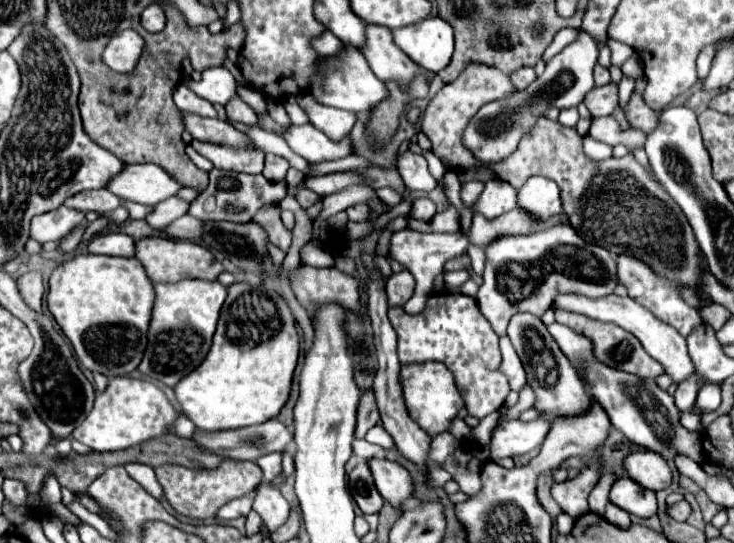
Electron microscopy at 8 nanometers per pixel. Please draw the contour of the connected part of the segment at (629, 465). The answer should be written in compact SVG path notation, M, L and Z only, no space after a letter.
M633 451L623 459L625 475L651 491L661 491L671 483L671 469L661 455L653 451Z

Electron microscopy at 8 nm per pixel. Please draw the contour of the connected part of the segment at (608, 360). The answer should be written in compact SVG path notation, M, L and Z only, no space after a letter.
M563 309L555 311L555 321L571 327L579 335L587 335L587 339L591 339L591 343L595 347L595 357L599 359L599 363L603 363L607 367L615 367L619 371L627 371L627 373L639 375L643 379L655 379L663 373L663 367L653 357L649 357L645 353L639 339L635 335L631 335L629 331L625 331L623 327L615 325L615 323L595 321L591 317L585 317L585 315L579 315L579 313L569 313L569 311L563 311Z

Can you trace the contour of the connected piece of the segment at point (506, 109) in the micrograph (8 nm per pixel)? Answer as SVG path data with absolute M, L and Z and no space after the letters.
M581 33L577 41L567 45L561 53L557 53L545 67L543 75L539 75L527 89L515 91L501 101L485 103L469 121L469 127L463 131L463 145L473 153L473 157L485 165L499 163L507 159L519 145L519 141L531 133L539 117L545 117L547 109L557 107L559 111L577 107L585 95L595 87L593 85L593 67L597 63L597 45L589 33Z

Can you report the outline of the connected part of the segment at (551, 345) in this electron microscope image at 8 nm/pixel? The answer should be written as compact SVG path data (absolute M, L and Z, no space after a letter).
M515 313L511 317L507 335L509 335L519 359L523 361L523 367L527 373L527 383L537 393L537 401L535 401L537 409L545 411L551 417L555 417L555 415L579 415L579 413L587 411L591 397L585 393L577 369L559 351L559 345L551 339L545 323L539 317L531 315L531 313Z

